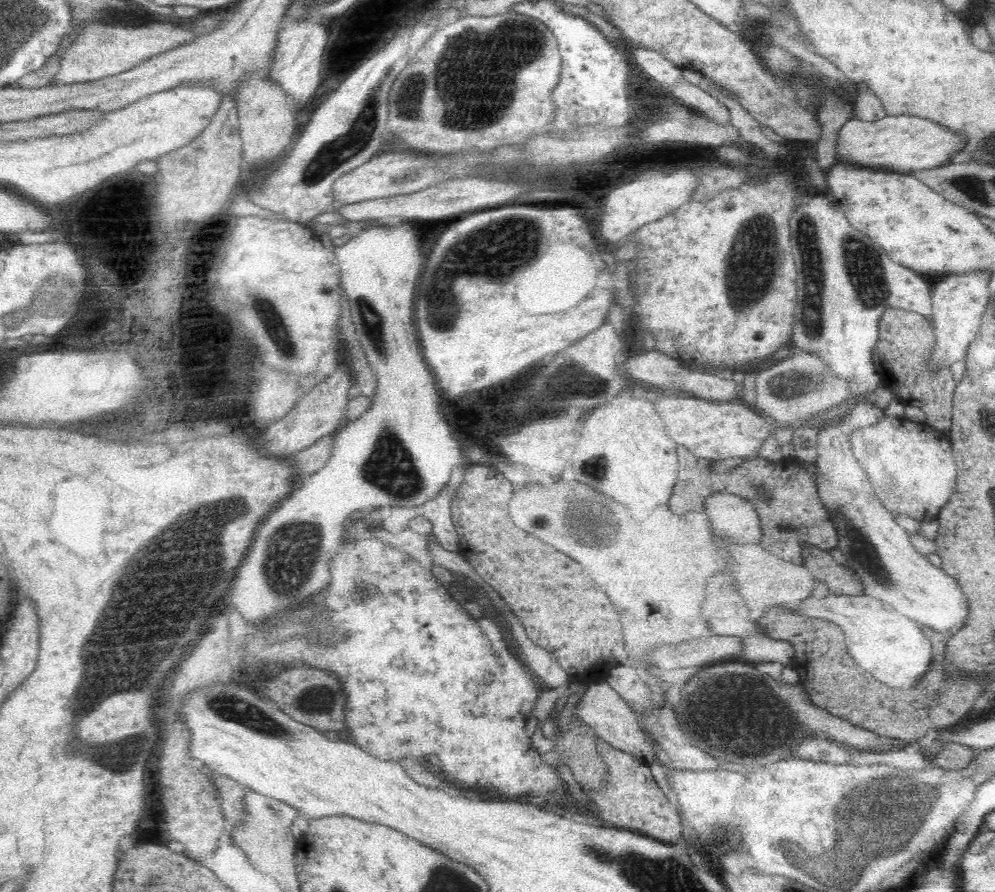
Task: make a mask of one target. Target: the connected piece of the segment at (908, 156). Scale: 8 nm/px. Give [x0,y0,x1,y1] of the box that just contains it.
[834,114,965,172]

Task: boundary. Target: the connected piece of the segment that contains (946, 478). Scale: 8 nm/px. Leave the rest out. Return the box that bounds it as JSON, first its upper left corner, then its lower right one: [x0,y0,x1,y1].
[848,411,958,523]

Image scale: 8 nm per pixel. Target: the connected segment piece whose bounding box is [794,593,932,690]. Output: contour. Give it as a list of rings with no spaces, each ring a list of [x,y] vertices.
[[[864,593],[858,596],[830,594],[822,599],[810,596],[794,607],[800,616],[836,623],[843,632],[843,647],[855,664],[864,671],[872,672],[876,680],[893,690],[909,689],[928,670],[928,664],[932,660],[930,642],[914,620],[900,616],[892,605]]]

